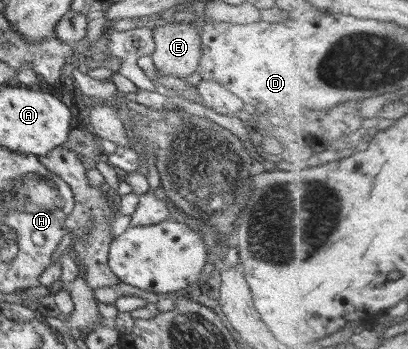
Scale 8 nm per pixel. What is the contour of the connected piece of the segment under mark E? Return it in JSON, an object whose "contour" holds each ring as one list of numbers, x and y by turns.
{"contour":[[195,23,151,25,154,49,149,56,155,71,184,78,196,71,201,50,198,28]]}

